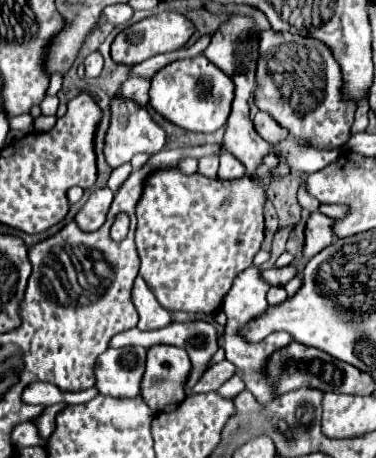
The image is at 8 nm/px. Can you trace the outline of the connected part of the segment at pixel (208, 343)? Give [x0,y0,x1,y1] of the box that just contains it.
[109,321,219,395]

